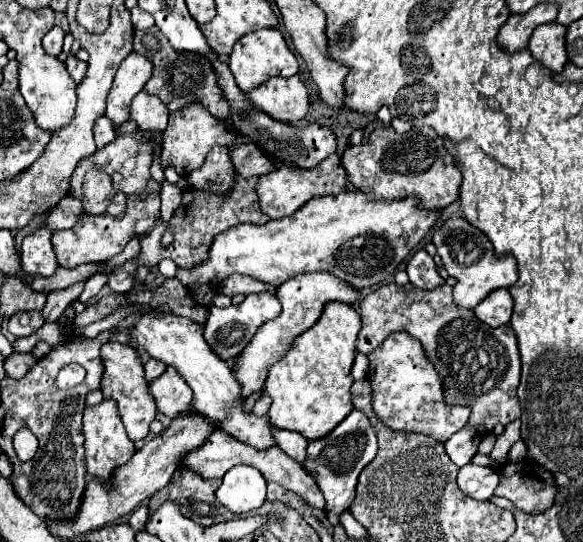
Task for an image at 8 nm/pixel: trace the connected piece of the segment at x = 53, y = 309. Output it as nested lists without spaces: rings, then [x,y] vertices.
[[[85,281],[78,282],[78,284],[74,284],[74,286],[68,286],[66,290],[50,292],[50,294],[48,294],[48,302],[46,302],[44,310],[42,310],[44,320],[46,320],[46,322],[58,322],[60,316],[62,316],[62,312],[68,308],[68,304],[82,294],[85,283]]]

